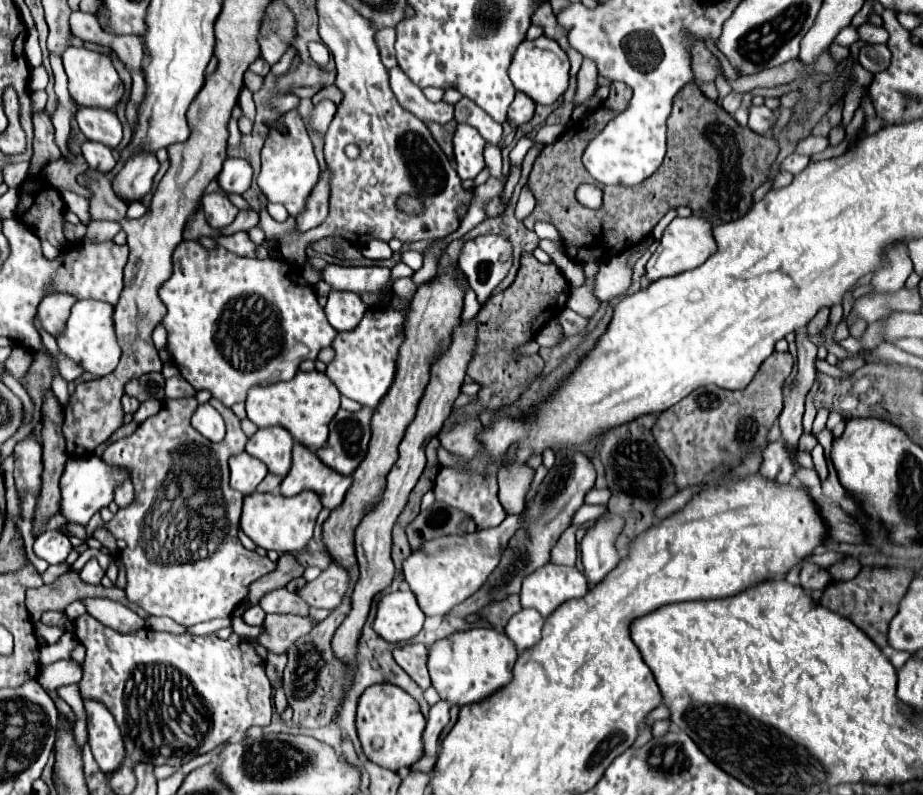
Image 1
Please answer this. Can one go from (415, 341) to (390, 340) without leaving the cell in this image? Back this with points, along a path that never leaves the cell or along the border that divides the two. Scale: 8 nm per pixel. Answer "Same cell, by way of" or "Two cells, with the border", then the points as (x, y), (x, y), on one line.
Two cells, with the border (394, 380), (397, 374), (398, 351), (402, 346), (402, 341), (404, 341), (405, 339), (404, 324), (405, 316), (408, 314), (407, 309)

